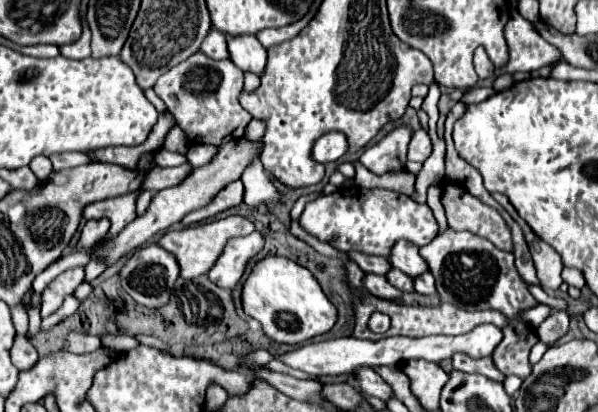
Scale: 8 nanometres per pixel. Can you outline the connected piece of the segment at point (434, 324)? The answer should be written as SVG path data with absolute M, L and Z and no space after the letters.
M366 296L366 298L358 298L358 302L354 302L356 306L356 332L352 332L352 336L356 338L370 338L370 340L378 340L380 334L372 332L368 328L368 320L374 312L382 312L388 314L392 318L392 326L388 332L384 332L384 336L428 336L428 334L464 334L470 332L472 328L476 328L478 324L484 322L492 322L498 328L506 326L506 316L498 314L498 310L482 310L482 312L466 312L462 308L456 308L452 304L442 304L442 306L404 306L404 304L396 304L390 300L380 300L376 296Z

